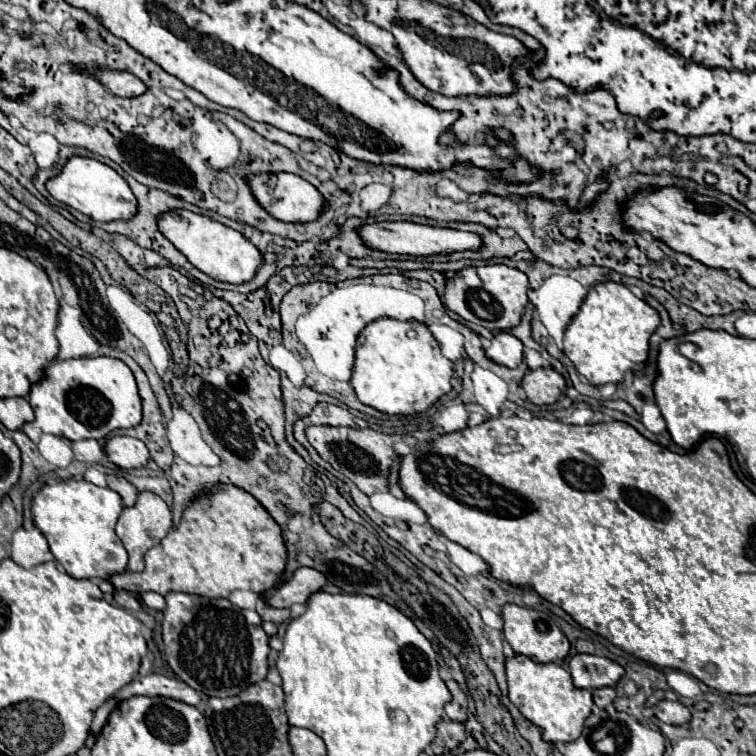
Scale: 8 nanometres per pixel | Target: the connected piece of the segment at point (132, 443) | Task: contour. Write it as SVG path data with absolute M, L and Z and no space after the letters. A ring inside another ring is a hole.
M127 435L111 437L109 443L105 445L105 451L107 451L107 459L119 465L121 469L141 469L151 459L151 453L147 453L147 445Z

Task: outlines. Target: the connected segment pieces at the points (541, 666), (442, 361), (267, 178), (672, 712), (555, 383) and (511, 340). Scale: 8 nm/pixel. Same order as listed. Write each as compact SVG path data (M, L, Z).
M515 655L505 661L507 669L507 685L509 685L509 699L517 705L527 721L531 721L539 731L541 737L549 743L557 741L575 741L581 735L583 721L591 713L591 691L577 689L571 681L569 671L565 671L557 663L535 663L525 655Z
M381 317L379 321L371 321L357 337L357 357L353 365L351 385L361 403L371 405L389 415L409 415L417 411L425 411L433 405L441 395L451 391L451 377L453 377L453 363L441 353L437 339L431 331L417 321L395 321L391 317Z
M255 173L255 177L247 177L247 185L251 185L251 193L255 193L259 205L263 205L263 209L267 209L267 213L279 221L313 221L323 207L321 193L309 181L293 173Z
M663 699L653 709L655 709L655 717L659 721L663 721L663 723L683 725L683 723L687 723L691 719L689 709L683 703L679 703L679 701L667 701L667 699Z
M541 367L525 373L521 381L527 399L535 405L551 405L565 391L565 379L551 367Z
M501 331L491 339L491 345L485 353L491 361L513 369L523 361L523 343L515 335Z

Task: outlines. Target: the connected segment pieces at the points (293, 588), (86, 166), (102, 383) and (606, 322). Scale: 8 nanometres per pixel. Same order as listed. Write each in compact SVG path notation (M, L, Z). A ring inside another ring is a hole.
M299 567L289 581L285 581L275 595L269 599L273 607L291 607L295 603L305 603L307 597L327 585L327 577L311 567Z
M79 155L69 157L65 161L65 167L55 177L51 177L45 183L45 187L57 201L93 217L95 221L129 219L137 207L137 199L131 193L127 181L105 163L99 163L89 157L79 157Z
M113 357L57 359L45 371L45 379L35 383L29 393L35 421L25 423L23 433L37 443L43 433L71 441L103 439L113 429L129 429L141 421L141 399L131 369Z
M597 283L589 287L579 313L565 329L563 351L591 385L621 383L625 371L641 367L645 363L649 337L657 329L657 325L657 311L635 297L623 283Z

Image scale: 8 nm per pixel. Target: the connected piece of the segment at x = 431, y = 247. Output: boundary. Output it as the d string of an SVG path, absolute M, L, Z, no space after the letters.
M411 221L373 223L373 225L363 223L361 227L357 227L357 233L367 247L395 253L395 255L437 255L437 253L453 253L453 251L463 251L463 249L475 251L481 247L481 239L473 233L455 231L447 227L427 227L427 225L411 223Z

